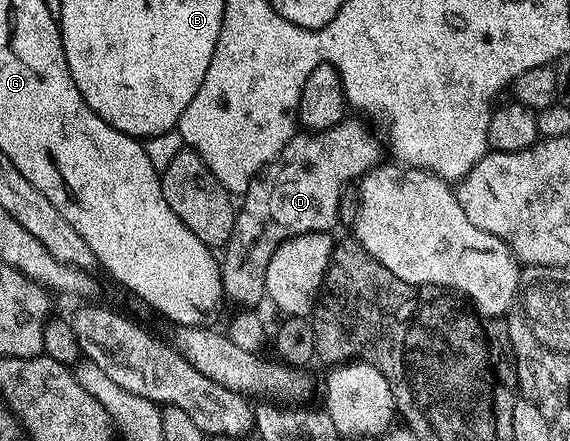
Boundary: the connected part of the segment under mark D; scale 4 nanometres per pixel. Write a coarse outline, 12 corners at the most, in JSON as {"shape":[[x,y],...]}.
{"shape":[[358,119],[303,130],[251,181],[220,255],[221,294],[266,294],[272,253],[338,227],[383,162]]}

